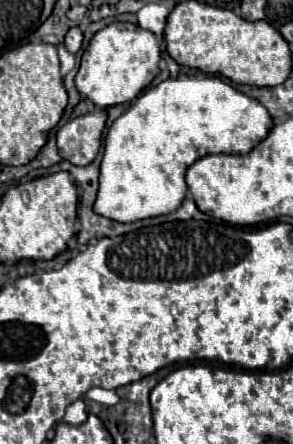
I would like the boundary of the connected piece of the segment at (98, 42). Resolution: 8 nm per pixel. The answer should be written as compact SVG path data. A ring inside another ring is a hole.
M113 22L99 30L87 46L75 78L77 90L97 108L135 100L159 74L161 50L153 32L147 32L131 22Z

